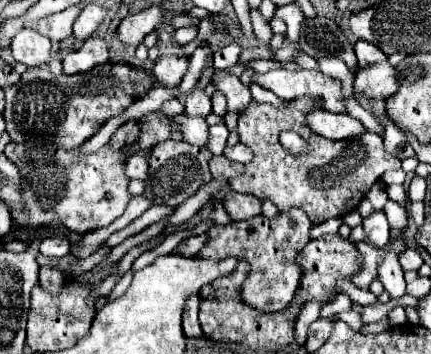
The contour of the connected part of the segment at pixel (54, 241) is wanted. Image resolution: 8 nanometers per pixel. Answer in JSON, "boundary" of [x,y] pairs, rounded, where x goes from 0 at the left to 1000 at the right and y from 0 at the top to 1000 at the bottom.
{"boundary":[[[111,667],[93,684],[93,718],[97,723],[153,723],[162,706],[162,689],[148,667]]]}

